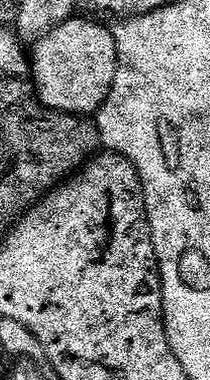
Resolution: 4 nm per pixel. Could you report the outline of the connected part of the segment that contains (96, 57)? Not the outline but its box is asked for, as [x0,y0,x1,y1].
[31,18,117,118]

